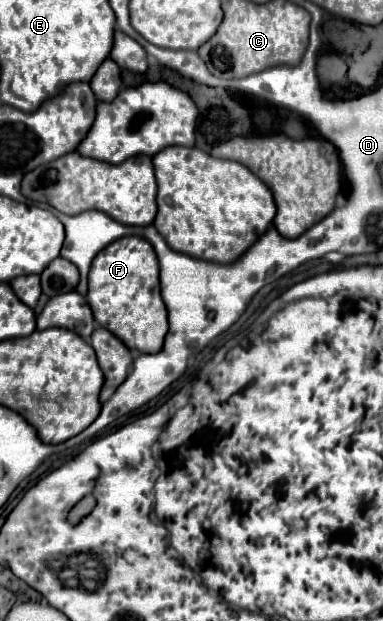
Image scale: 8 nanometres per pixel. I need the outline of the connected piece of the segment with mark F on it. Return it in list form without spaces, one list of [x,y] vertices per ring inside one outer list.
[[[137,236],[119,238],[101,250],[89,270],[87,302],[95,322],[117,336],[129,350],[155,354],[167,334],[167,308],[159,292],[159,264],[147,240]]]

